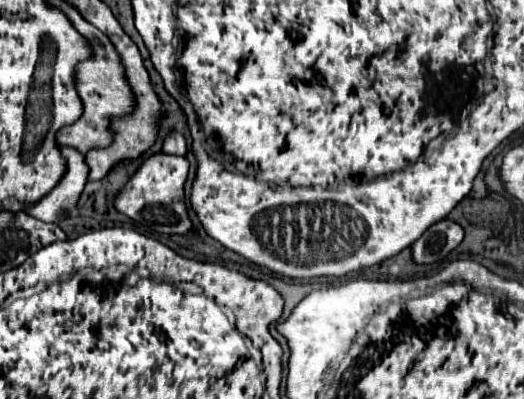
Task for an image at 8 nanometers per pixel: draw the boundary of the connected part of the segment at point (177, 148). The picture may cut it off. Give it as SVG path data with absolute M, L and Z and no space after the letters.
M170 132L164 142L162 142L162 150L164 152L172 152L172 154L178 154L178 156L184 156L186 154L186 142L184 142L184 136L180 132Z

